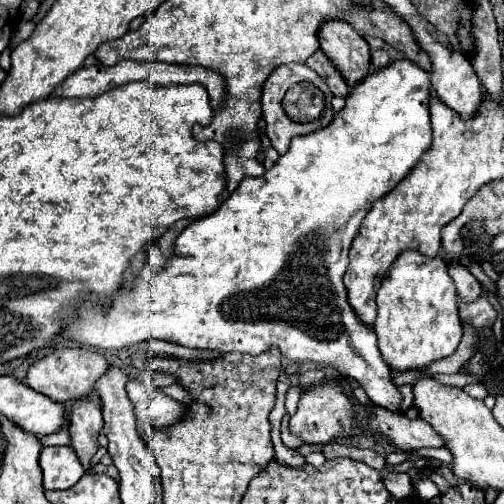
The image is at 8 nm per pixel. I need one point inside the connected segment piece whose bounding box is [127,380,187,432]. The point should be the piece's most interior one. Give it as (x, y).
(152, 408)

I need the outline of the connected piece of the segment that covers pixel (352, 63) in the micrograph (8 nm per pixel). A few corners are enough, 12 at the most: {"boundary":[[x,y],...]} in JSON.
{"boundary":[[341,18],[319,26],[319,44],[349,86],[371,66],[371,50]]}

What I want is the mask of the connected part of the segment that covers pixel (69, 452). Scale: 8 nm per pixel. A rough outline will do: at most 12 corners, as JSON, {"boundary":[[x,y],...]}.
{"boundary":[[71,446],[43,448],[45,490],[67,490],[85,474]]}

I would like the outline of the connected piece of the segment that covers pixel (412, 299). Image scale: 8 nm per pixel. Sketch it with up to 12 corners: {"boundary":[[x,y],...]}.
{"boundary":[[403,250],[377,292],[383,360],[421,370],[463,330],[447,256]]}

